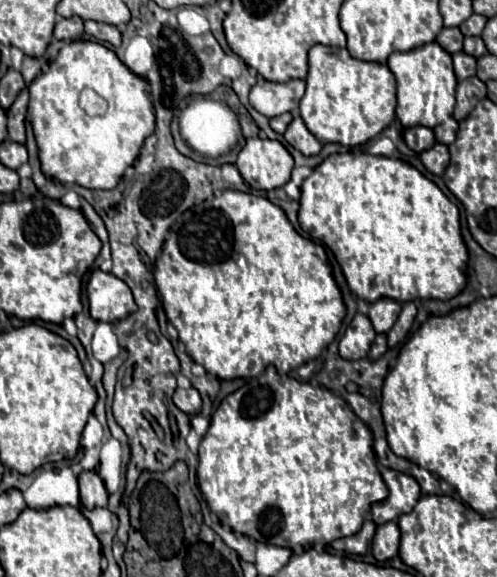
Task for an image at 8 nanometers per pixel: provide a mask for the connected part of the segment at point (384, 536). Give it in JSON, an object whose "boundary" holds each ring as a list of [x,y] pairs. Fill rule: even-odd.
{"boundary":[[[393,521],[379,525],[373,539],[373,547],[371,547],[373,557],[377,561],[389,561],[391,557],[395,557],[399,551],[399,537],[401,537],[399,527]]]}

